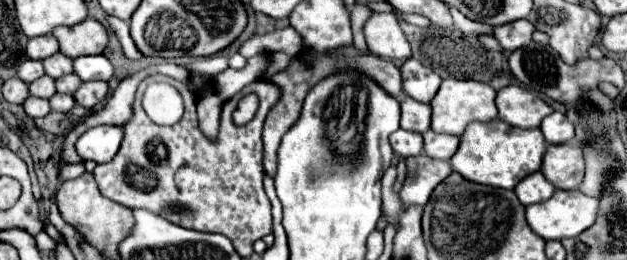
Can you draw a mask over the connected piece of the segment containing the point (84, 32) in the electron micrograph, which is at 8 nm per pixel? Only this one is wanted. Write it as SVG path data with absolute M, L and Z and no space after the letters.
M87 18L71 28L55 28L51 32L59 42L59 52L77 58L85 54L101 54L107 46L107 30L101 22Z

